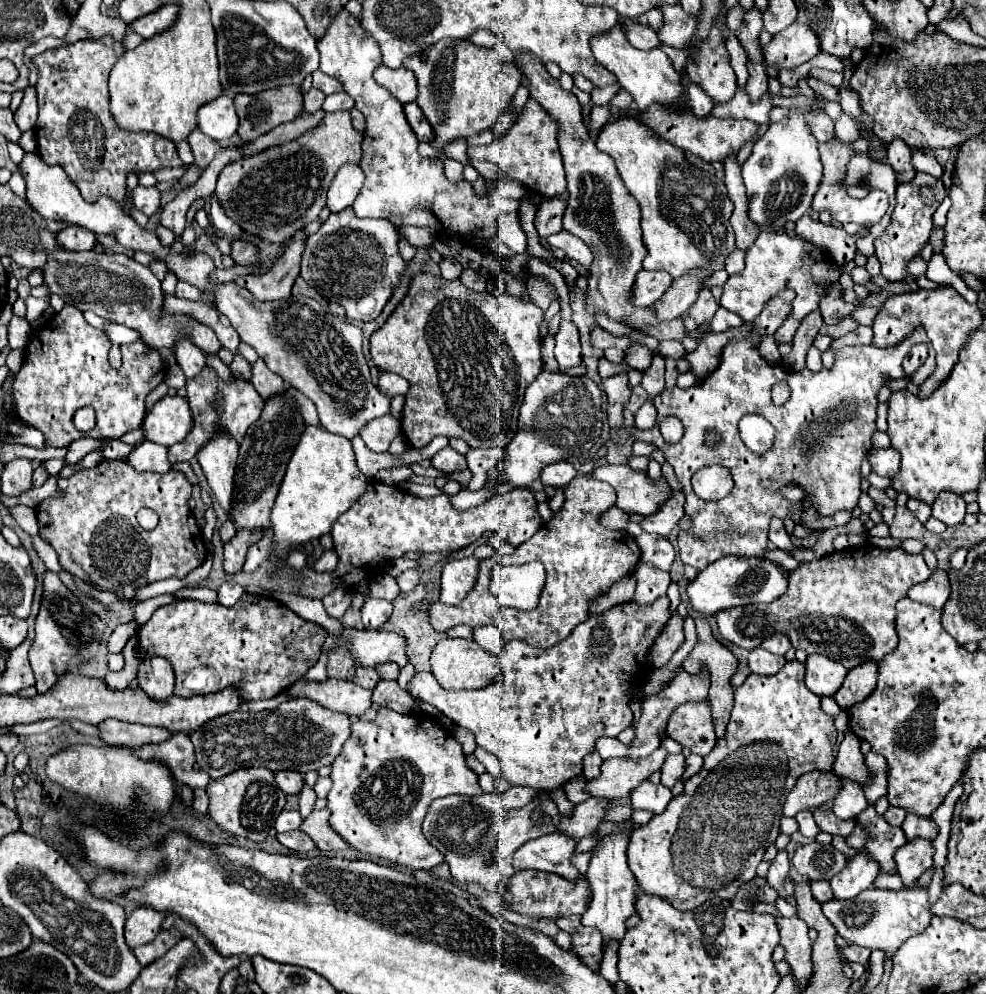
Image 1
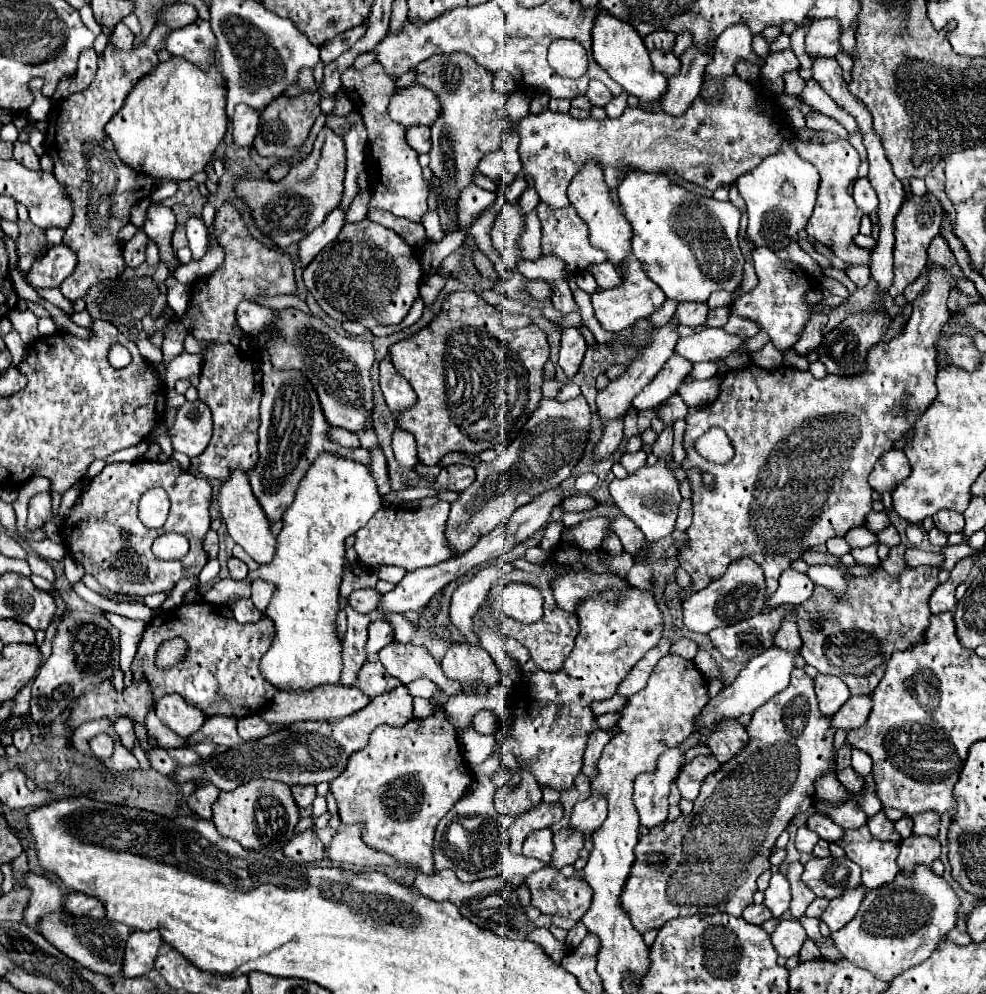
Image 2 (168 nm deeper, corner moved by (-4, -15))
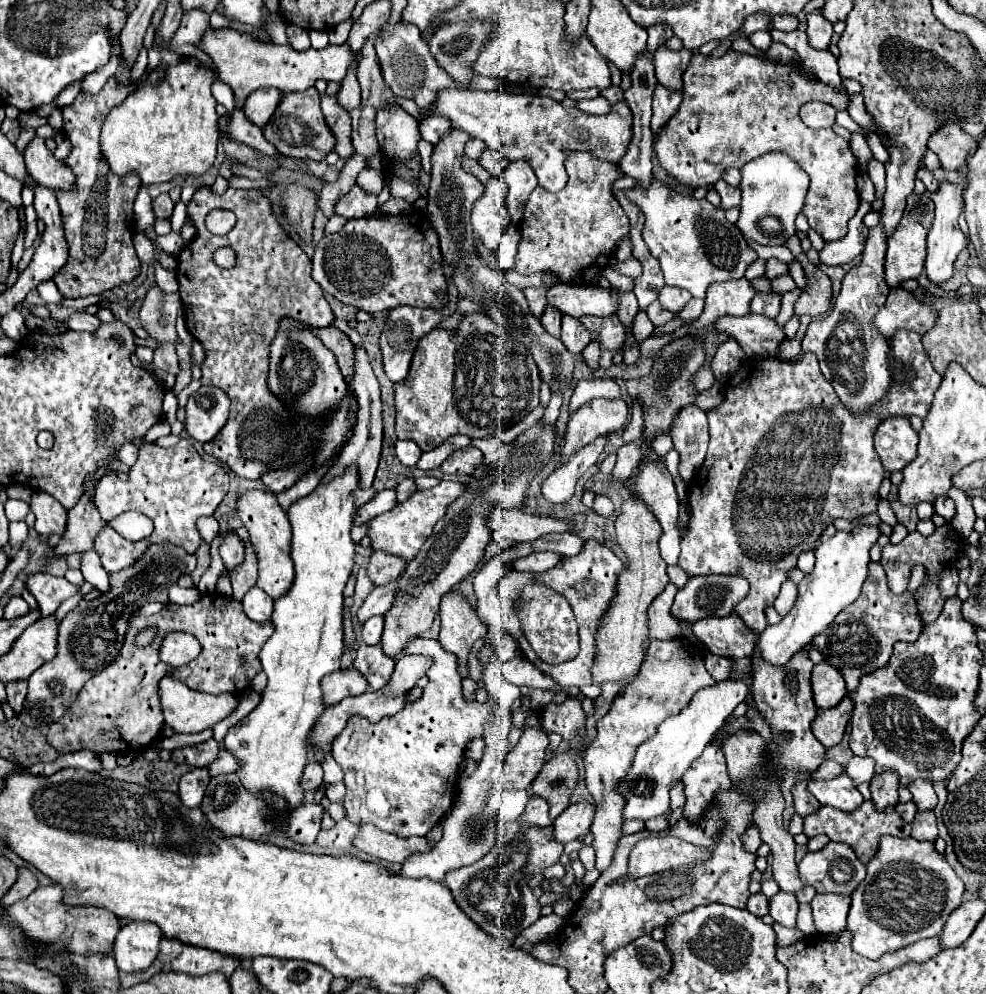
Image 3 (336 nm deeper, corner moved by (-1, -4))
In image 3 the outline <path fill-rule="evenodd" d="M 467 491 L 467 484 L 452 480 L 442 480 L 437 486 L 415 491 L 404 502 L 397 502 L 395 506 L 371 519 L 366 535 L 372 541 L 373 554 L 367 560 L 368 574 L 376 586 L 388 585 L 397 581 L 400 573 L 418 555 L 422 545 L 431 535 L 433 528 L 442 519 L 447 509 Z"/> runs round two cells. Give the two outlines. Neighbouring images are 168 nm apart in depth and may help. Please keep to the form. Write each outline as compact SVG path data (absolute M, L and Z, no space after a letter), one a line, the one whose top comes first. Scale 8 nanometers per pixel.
M442 480L437 486L415 491L404 502L397 502L395 506L371 519L368 523L369 530L366 535L372 541L372 548L380 549L395 556L403 557L406 562L418 555L422 545L431 535L433 528L442 519L447 509L467 491L467 484L452 480Z
M374 549L367 564L370 579L375 582L376 586L382 586L397 581L408 562L403 560L403 557Z

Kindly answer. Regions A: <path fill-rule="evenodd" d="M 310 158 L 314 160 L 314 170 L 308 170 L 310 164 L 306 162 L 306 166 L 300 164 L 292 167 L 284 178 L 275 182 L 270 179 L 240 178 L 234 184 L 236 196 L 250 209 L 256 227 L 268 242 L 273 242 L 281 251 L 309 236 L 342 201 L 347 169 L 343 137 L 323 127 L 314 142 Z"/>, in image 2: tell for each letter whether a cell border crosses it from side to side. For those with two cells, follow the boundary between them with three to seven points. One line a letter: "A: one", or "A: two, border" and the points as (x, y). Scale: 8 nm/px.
A: one

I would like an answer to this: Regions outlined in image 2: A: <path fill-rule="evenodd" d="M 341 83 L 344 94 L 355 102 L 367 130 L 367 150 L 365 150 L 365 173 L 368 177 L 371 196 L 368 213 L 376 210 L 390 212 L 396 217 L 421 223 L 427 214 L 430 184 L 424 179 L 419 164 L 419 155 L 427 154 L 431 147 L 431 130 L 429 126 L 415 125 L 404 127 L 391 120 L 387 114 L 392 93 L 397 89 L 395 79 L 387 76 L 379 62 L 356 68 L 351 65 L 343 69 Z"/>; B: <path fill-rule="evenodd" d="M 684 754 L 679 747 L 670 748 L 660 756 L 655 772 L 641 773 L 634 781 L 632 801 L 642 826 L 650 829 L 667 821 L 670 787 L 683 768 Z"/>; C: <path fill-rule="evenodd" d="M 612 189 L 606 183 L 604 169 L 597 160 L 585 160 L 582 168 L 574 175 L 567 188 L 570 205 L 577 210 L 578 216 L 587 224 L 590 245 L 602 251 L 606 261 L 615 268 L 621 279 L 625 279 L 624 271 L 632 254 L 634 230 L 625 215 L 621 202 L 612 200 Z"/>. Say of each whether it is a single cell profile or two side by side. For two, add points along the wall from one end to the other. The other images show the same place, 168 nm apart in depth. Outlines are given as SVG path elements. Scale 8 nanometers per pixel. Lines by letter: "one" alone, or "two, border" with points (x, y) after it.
A: two, border (406, 127), (404, 132), (405, 140), (419, 154)
B: one
C: one

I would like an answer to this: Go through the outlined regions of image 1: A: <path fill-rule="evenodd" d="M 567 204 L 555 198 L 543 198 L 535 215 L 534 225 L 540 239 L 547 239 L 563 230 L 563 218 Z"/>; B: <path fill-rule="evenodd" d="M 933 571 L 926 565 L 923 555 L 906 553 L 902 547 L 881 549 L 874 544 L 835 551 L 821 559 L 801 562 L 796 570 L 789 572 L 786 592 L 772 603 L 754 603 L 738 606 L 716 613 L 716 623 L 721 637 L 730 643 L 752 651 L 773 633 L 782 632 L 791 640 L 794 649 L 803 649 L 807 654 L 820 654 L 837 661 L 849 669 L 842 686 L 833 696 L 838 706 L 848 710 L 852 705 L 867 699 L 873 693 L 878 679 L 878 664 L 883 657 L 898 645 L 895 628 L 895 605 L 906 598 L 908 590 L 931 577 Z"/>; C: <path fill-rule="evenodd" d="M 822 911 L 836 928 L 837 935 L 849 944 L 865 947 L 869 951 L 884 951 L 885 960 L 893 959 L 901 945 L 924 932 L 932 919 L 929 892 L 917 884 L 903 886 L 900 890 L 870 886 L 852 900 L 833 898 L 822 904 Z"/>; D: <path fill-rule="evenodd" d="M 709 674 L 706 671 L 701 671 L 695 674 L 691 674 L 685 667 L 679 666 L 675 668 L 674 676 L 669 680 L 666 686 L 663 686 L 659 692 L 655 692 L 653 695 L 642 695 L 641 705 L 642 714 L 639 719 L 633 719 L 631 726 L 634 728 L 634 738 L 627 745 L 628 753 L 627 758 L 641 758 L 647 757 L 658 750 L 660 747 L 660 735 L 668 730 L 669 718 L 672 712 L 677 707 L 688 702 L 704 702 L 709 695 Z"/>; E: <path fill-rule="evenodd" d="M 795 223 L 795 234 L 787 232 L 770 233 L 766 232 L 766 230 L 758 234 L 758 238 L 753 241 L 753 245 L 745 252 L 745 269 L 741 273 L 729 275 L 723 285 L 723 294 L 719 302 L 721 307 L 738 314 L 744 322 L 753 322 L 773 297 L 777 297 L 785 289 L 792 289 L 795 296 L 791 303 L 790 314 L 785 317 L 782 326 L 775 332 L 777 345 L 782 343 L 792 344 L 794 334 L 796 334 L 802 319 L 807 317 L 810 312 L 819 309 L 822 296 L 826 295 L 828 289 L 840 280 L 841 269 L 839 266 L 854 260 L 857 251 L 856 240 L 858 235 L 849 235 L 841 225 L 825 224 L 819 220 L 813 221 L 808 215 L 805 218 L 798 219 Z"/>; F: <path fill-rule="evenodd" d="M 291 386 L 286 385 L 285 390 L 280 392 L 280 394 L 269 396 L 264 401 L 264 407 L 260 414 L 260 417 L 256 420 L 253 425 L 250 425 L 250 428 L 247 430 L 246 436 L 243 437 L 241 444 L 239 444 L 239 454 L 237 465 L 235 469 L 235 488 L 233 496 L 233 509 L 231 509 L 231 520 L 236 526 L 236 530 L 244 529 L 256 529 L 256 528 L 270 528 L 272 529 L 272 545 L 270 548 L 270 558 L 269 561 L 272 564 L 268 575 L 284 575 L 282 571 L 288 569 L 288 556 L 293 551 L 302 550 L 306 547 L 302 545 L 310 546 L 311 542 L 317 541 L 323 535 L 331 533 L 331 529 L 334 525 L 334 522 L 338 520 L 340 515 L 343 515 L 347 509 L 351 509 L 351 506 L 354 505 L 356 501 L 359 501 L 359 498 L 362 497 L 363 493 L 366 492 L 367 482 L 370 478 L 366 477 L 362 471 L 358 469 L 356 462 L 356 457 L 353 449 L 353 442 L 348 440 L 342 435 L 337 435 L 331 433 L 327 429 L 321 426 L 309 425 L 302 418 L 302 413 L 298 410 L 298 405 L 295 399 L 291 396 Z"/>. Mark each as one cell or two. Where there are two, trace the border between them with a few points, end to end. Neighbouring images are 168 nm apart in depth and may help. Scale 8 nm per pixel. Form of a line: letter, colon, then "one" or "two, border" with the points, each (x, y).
A: one
B: two, border (877, 664), (873, 660), (866, 660), (849, 670)
C: one
D: one
E: two, border (794, 234), (820, 248), (838, 266)
F: two, border (307, 424), (287, 462), (285, 472), (271, 506), (269, 527)

